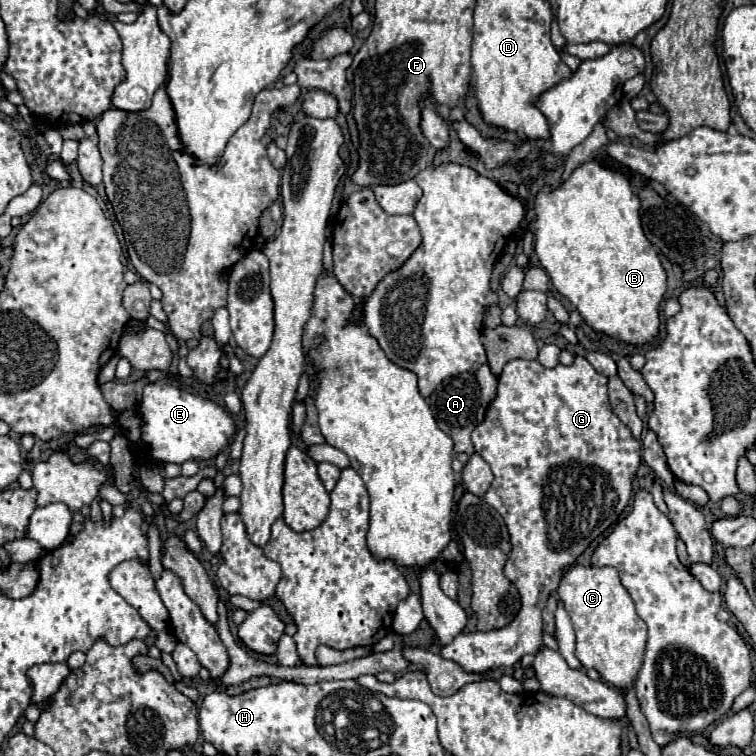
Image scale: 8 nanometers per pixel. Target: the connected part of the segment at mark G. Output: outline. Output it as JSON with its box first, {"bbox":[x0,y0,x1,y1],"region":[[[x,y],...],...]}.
{"bbox":[441,356,641,672],"region":[[[577,356],[575,362],[571,366],[563,366],[563,364],[557,364],[555,368],[545,368],[541,366],[537,360],[511,360],[501,376],[499,376],[499,388],[497,388],[497,396],[493,398],[493,402],[489,404],[487,412],[485,412],[485,418],[477,424],[477,428],[473,430],[473,446],[475,446],[475,452],[491,466],[491,472],[495,476],[491,488],[485,492],[483,500],[487,504],[491,504],[505,520],[507,524],[507,530],[509,530],[509,536],[511,536],[511,552],[509,552],[509,558],[507,558],[507,564],[503,568],[505,576],[509,578],[511,584],[515,584],[515,588],[519,590],[521,594],[521,610],[519,614],[515,616],[515,620],[511,624],[507,624],[505,628],[499,628],[499,630],[491,630],[491,632],[471,632],[471,634],[459,634],[451,644],[443,646],[441,650],[441,656],[443,658],[449,658],[449,660],[455,660],[463,670],[467,672],[485,672],[485,670],[491,670],[491,668],[501,668],[501,666],[513,666],[515,662],[519,662],[525,654],[535,654],[539,650],[539,644],[543,644],[541,636],[543,636],[543,626],[541,626],[541,610],[545,608],[545,602],[549,598],[551,592],[557,590],[559,586],[559,580],[563,576],[563,570],[573,566],[573,562],[583,554],[583,550],[595,540],[599,538],[603,532],[607,532],[619,518],[619,514],[627,508],[629,500],[631,500],[631,494],[633,494],[633,476],[641,464],[641,442],[637,438],[633,438],[631,430],[613,414],[613,410],[609,408],[609,398],[607,398],[607,376],[599,374],[593,370],[593,366],[583,358],[583,356]]]}

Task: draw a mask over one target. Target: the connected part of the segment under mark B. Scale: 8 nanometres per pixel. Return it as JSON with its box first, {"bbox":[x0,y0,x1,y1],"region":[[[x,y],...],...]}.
{"bbox":[533,158,667,344],"region":[[[597,158],[575,168],[561,186],[543,186],[533,198],[535,254],[541,268],[549,274],[553,288],[579,310],[593,330],[631,344],[645,344],[657,336],[659,304],[667,288],[665,270],[643,234],[639,206],[629,178],[603,166]]]}

